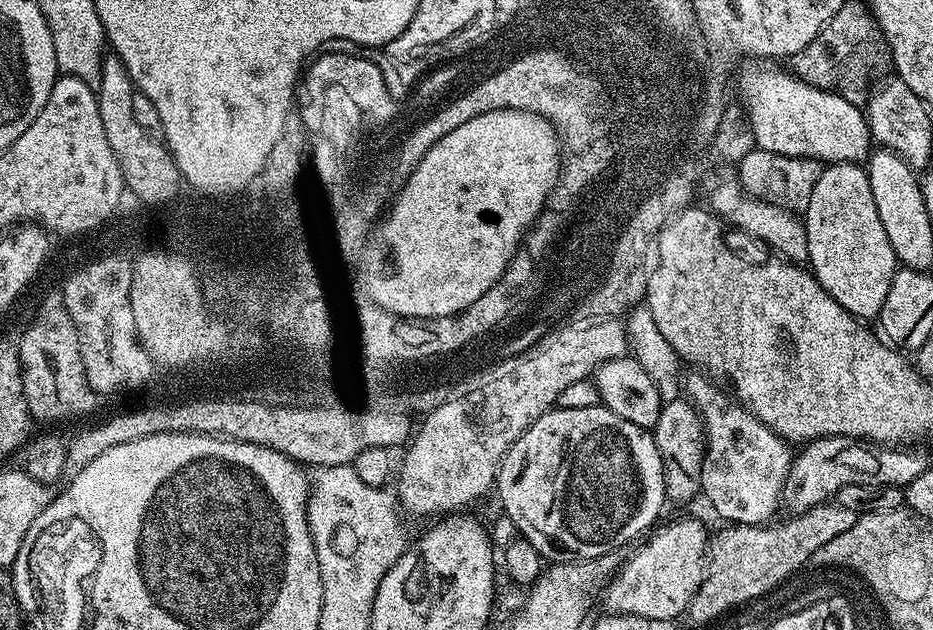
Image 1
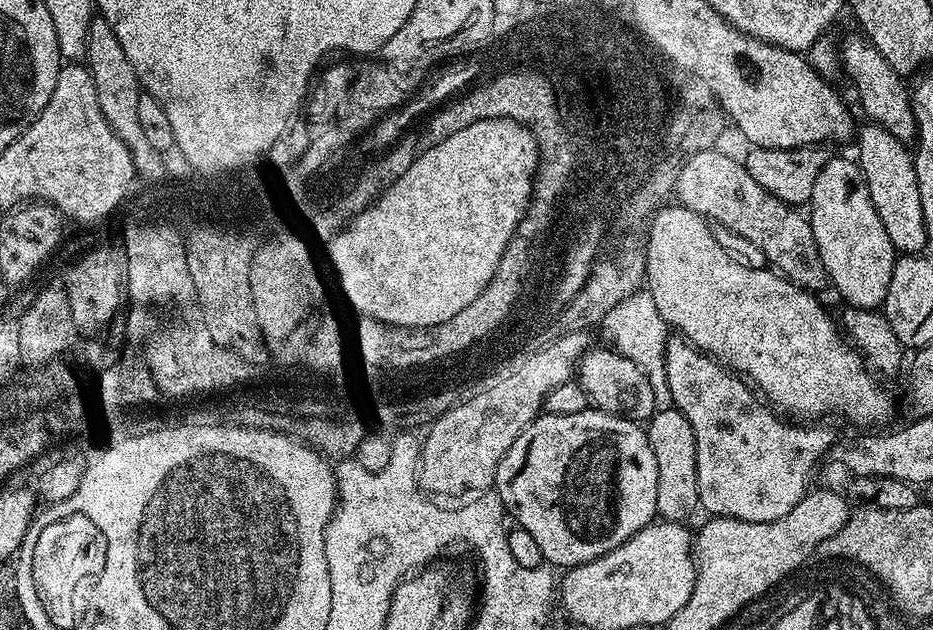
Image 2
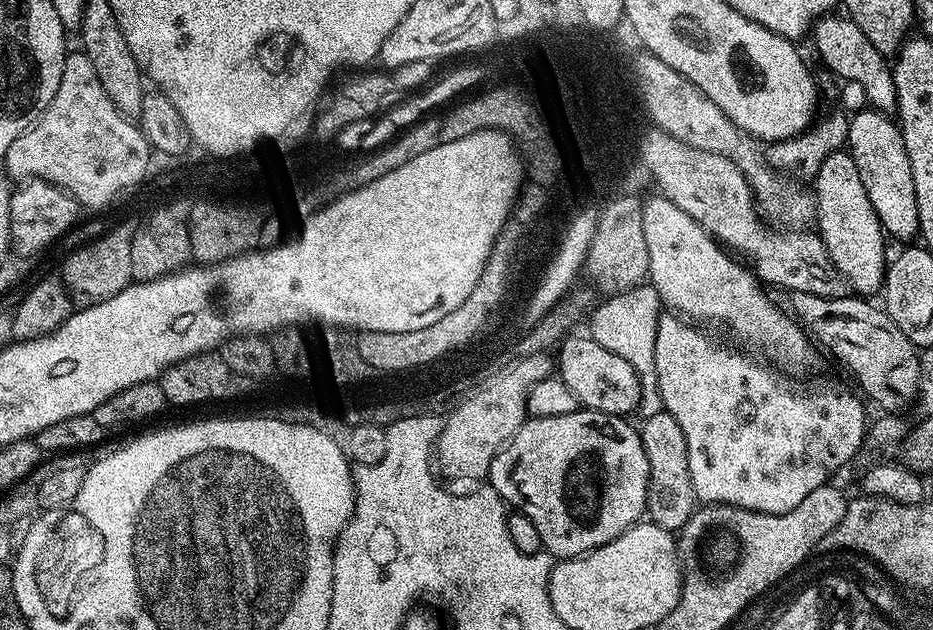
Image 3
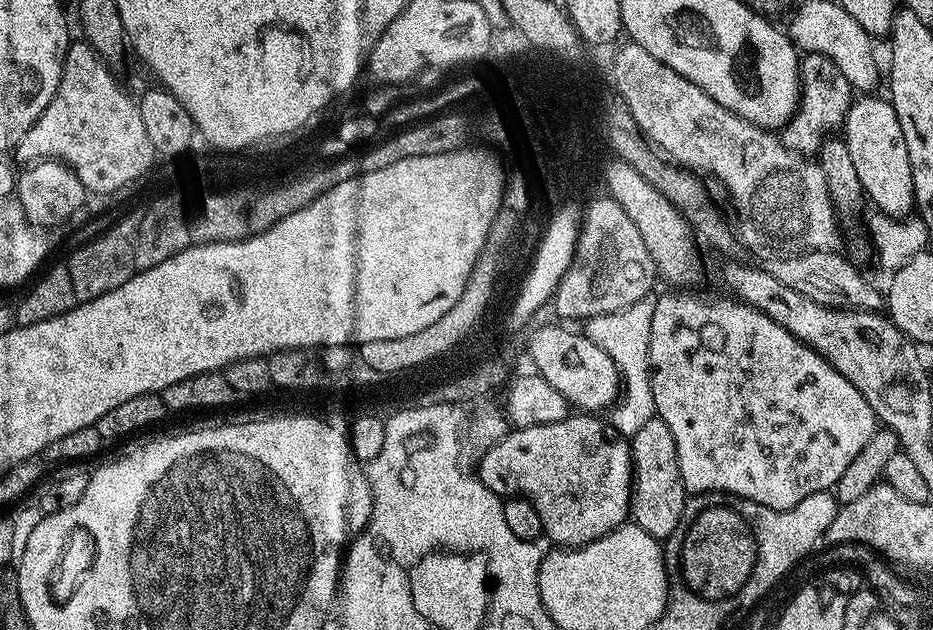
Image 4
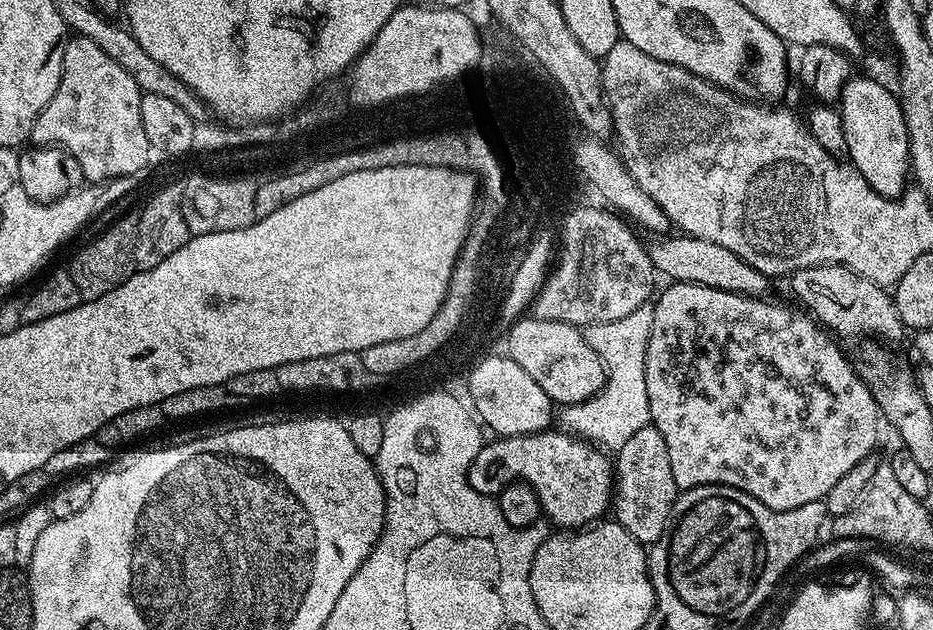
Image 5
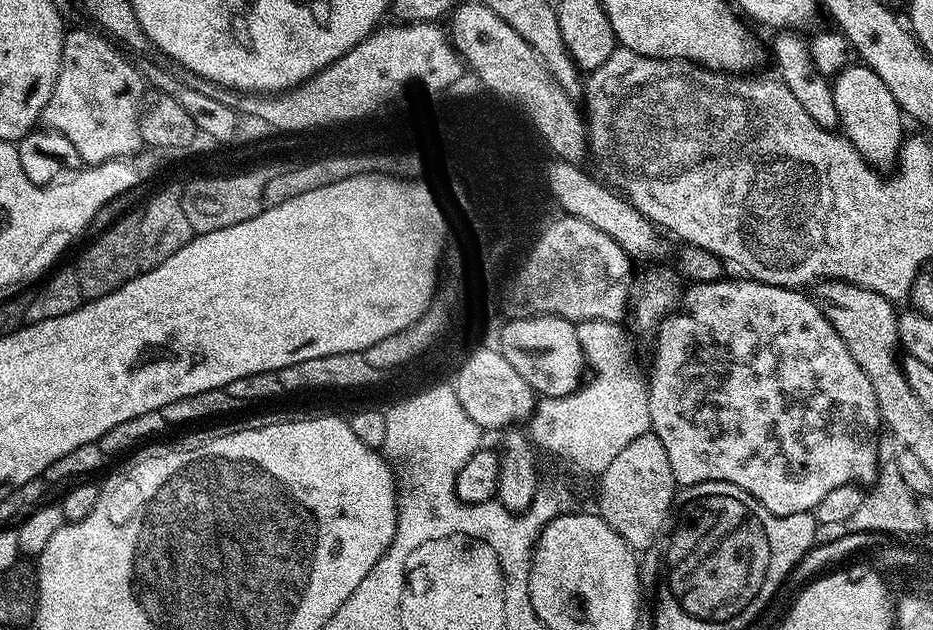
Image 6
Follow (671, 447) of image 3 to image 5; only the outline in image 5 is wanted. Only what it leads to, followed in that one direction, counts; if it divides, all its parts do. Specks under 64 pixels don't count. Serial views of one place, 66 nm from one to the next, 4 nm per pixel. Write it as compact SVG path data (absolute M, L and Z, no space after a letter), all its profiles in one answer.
M651 426L633 434L614 456L614 519L640 544L651 546L665 536L670 528L672 503L678 489L670 474L670 454L662 434Z

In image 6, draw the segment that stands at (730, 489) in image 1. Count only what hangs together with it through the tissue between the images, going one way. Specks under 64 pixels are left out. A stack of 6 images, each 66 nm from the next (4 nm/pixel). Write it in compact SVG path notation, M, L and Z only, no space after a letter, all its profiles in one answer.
M721 278L708 283L691 283L685 292L683 289L679 307L669 311L654 332L656 353L652 356L652 369L648 374L646 372L652 423L650 431L659 438L662 446L666 446L666 454L670 457L670 470L677 485L730 482L746 490L746 494L750 494L758 502L762 502L762 506L766 506L770 514L779 516L812 512L818 502L822 502L822 498L826 498L826 494L830 494L830 490L836 489L837 486L871 485L876 478L876 446L881 435L879 432L882 432L882 421L878 402L874 398L874 386L870 386L870 378L866 378L862 366L854 362L850 350L846 350L846 342L838 338L838 330L830 326L811 295L803 296L803 291L763 284L760 280L739 279Z

